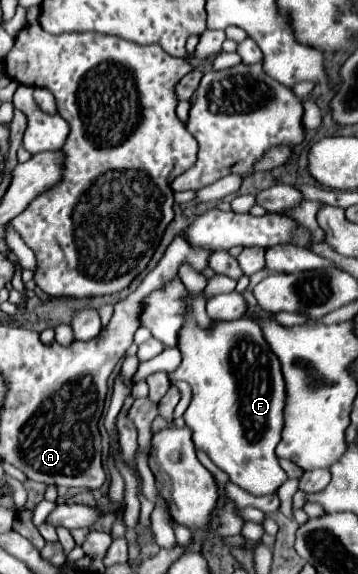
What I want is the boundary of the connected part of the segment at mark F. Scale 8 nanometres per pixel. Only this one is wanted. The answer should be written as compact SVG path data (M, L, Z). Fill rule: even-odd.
M186 313L184 325L178 331L178 349L182 361L176 371L170 373L170 381L182 379L192 387L192 403L184 413L186 425L192 429L192 439L198 449L204 449L210 459L230 475L230 481L252 495L270 495L288 479L284 469L278 465L274 449L284 429L284 407L286 407L286 385L280 371L280 361L272 353L262 329L252 319L234 321L212 321L210 327L200 327L196 319Z

